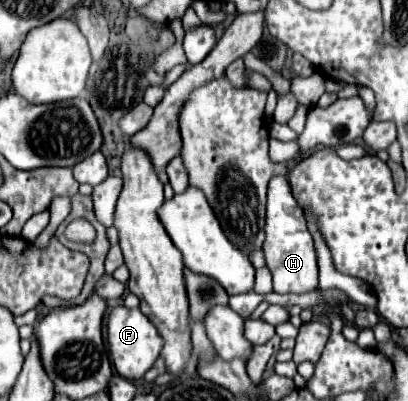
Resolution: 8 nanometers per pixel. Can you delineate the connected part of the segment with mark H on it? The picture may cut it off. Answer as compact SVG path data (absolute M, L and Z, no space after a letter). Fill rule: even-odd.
M275 176L269 182L269 192L267 192L267 224L265 224L265 244L263 244L263 254L267 268L273 274L273 290L279 294L303 294L311 292L319 284L319 266L317 266L317 254L313 246L313 238L307 230L305 222L305 212L299 210L289 182L285 176Z

